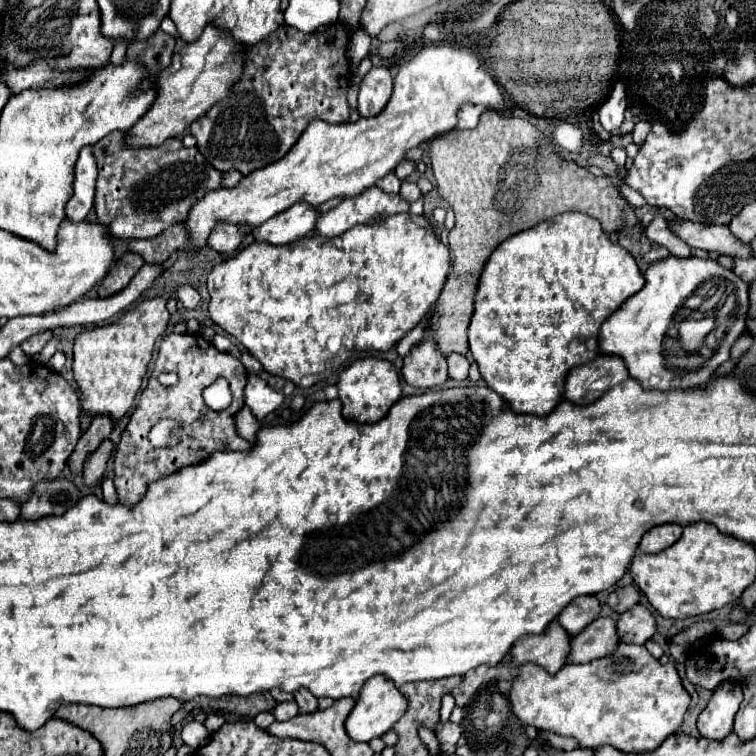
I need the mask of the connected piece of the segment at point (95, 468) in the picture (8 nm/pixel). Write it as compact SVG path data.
M106 440L106 442L102 442L102 446L98 446L98 450L94 450L94 454L88 454L88 458L84 462L84 482L86 482L86 486L92 486L102 478L102 474L106 470L106 462L112 454L112 448L114 448L114 444L110 440Z

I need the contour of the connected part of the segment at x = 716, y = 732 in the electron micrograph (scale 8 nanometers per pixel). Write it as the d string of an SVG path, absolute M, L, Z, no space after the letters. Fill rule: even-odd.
M736 682L720 684L704 712L698 716L698 732L710 740L724 740L732 732L734 716L742 702L742 686Z

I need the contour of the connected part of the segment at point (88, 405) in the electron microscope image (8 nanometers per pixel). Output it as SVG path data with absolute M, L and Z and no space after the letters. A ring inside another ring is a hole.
M152 298L140 302L136 308L122 314L116 322L84 330L74 340L74 378L82 392L84 410L90 414L110 414L118 422L134 404L142 386L148 362L152 358L154 342L166 332L168 310L166 298Z

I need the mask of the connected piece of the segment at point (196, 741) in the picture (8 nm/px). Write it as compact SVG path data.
M190 720L190 722L182 728L180 736L182 736L184 744L188 744L188 746L194 748L194 750L196 750L198 746L202 746L202 744L206 744L206 742L210 740L210 732L204 728L204 724L194 722L194 720Z

